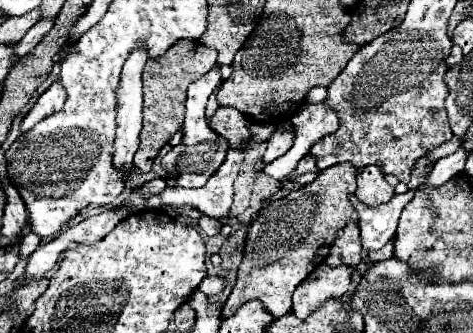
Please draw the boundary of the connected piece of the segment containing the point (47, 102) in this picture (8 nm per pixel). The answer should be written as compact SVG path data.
M57 80L51 84L51 88L47 92L41 94L41 98L37 100L35 108L23 118L21 122L21 132L27 132L31 130L37 122L41 122L43 118L59 112L63 108L63 102L67 100L67 92L63 90L63 84Z

